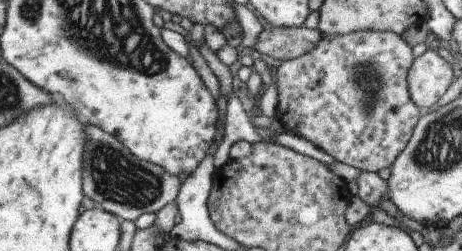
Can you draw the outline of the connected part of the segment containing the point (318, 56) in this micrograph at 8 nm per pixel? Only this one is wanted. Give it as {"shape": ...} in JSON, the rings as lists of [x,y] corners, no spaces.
{"shape":[[[368,29],[324,36],[314,49],[293,60],[284,60],[275,69],[278,95],[275,117],[286,132],[310,141],[340,163],[362,172],[390,168],[422,114],[407,90],[407,71],[412,60],[411,47],[394,32]]]}

